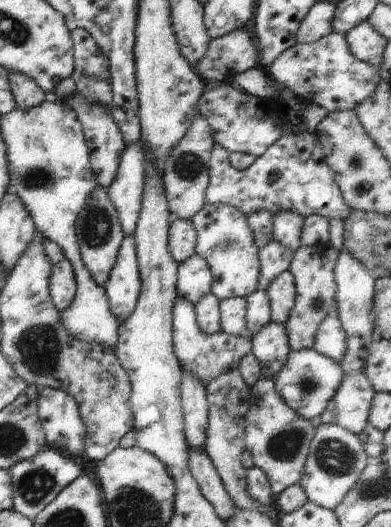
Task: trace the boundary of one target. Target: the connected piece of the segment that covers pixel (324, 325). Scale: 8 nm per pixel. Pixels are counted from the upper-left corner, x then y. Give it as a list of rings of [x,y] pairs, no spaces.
[[[335,309],[329,311],[329,315],[321,321],[312,348],[317,353],[341,363],[341,359],[345,357],[346,341],[343,325],[339,321],[338,310]]]

